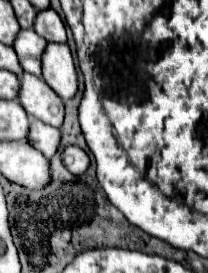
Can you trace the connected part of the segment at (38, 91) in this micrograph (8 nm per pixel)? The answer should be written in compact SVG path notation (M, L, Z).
M22 74L20 76L20 92L18 102L28 112L28 116L34 116L50 126L60 126L64 120L64 104L62 98L52 92L52 88L38 76Z

